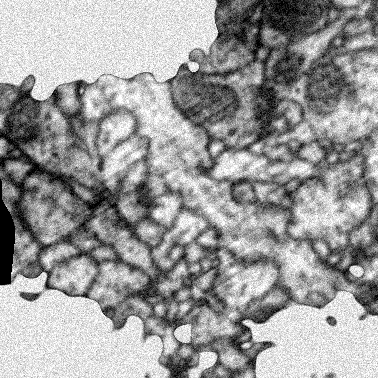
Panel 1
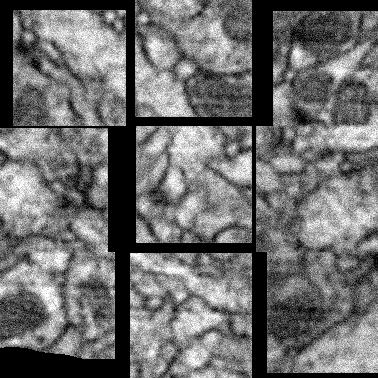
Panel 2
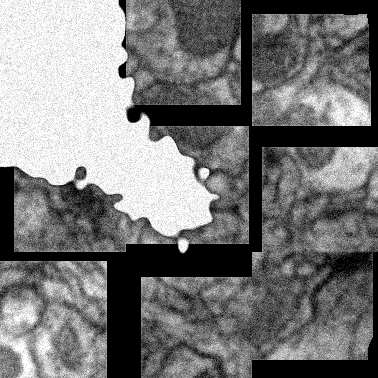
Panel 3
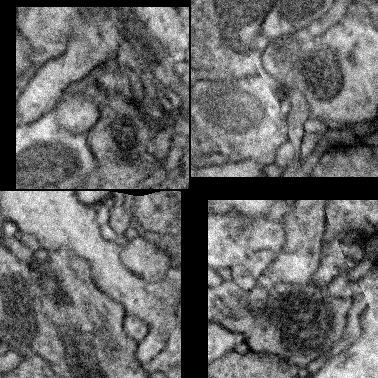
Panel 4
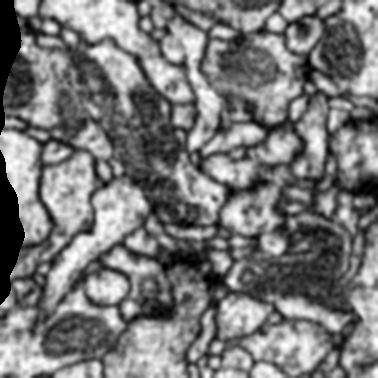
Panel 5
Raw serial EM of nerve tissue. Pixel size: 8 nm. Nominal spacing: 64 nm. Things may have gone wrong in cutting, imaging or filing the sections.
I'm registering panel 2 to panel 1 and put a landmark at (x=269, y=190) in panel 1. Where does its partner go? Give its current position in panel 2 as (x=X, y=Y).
(x=280, y=200)

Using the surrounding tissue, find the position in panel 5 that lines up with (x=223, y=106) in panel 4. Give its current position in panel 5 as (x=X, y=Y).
(x=235, y=64)

